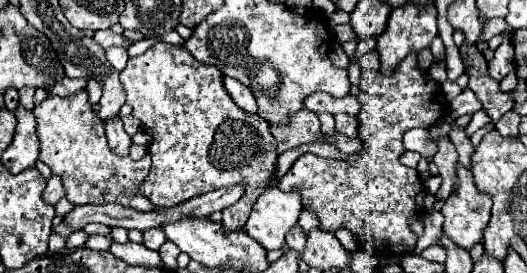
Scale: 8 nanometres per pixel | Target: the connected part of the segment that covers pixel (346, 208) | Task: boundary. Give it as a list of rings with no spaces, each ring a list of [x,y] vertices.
[[[375,49],[360,59],[359,65],[359,89],[371,95],[369,103],[365,103],[359,113],[363,151],[349,155],[345,161],[305,153],[283,175],[279,189],[299,191],[303,209],[319,217],[319,229],[335,233],[343,227],[353,233],[357,245],[367,245],[359,249],[375,255],[411,253],[419,237],[411,231],[409,219],[423,213],[427,191],[417,169],[399,163],[399,155],[405,151],[401,139],[405,131],[429,127],[441,119],[445,115],[443,111],[447,111],[447,103],[439,83],[419,71],[415,53],[405,57],[389,77],[379,71],[379,55]]]

